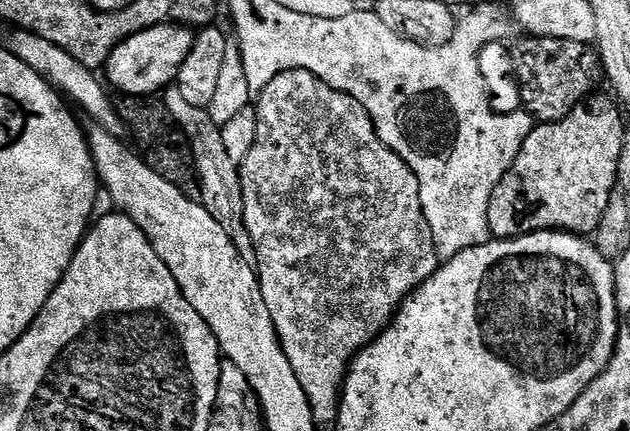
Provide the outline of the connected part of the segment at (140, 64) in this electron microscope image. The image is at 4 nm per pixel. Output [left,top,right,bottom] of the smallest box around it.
[105,21,195,97]

